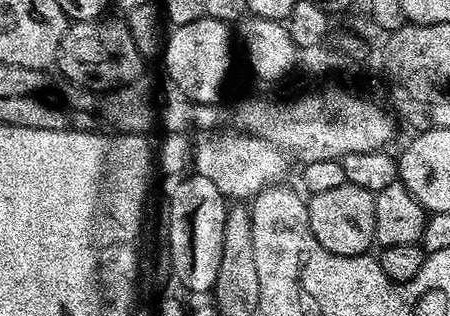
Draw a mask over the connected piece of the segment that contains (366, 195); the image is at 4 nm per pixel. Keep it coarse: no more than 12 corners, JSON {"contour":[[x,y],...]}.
{"contour":[[344,183],[307,197],[310,230],[330,254],[376,244],[374,193]]}

